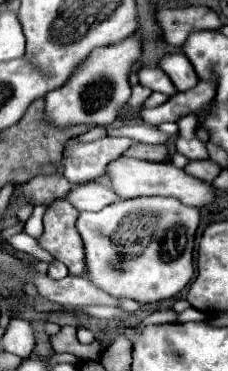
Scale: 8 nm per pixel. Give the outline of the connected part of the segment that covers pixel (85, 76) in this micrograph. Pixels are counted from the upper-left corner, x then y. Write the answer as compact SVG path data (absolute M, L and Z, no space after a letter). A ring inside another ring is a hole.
M132 34L114 46L94 50L94 54L90 54L90 58L72 74L72 78L64 86L44 96L46 120L56 126L72 126L72 124L84 124L84 122L112 124L120 108L130 98L128 74L130 74L130 66L140 58L140 54L142 54L142 46L140 46L138 34Z

